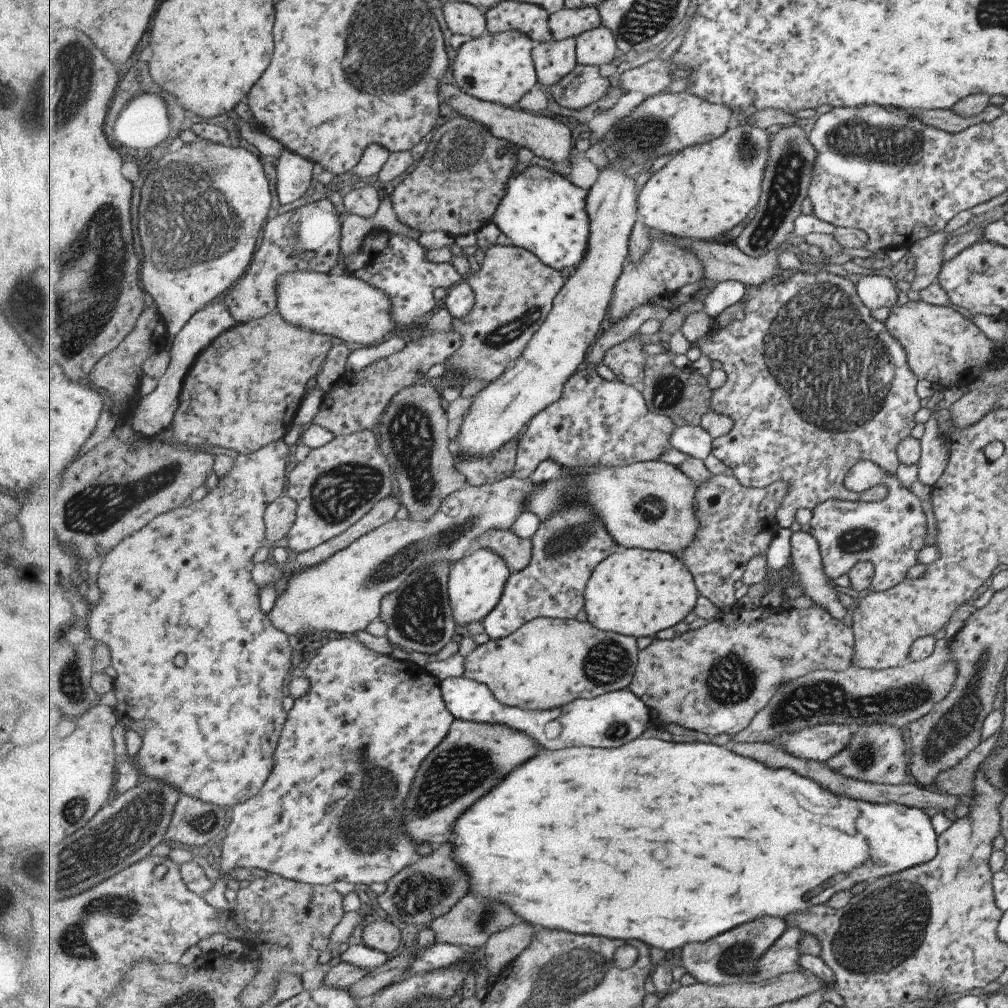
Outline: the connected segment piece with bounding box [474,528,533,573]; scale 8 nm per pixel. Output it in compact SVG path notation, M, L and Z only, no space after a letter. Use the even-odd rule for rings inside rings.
M493 528L479 536L475 540L475 548L485 548L493 550L495 554L503 556L511 572L519 572L527 568L533 558L533 542L531 537L528 539L519 538L512 530L499 530Z

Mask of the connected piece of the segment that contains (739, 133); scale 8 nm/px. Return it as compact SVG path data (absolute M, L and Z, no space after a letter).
M749 123L734 124L730 129L711 142L691 145L676 153L643 185L638 196L640 219L655 232L676 236L681 239L715 240L739 226L753 208L758 208L762 199L763 180L767 172L771 152L771 134Z

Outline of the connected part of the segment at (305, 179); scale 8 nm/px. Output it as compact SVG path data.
M287 148L281 150L276 165L276 194L279 204L291 204L309 190L314 162Z

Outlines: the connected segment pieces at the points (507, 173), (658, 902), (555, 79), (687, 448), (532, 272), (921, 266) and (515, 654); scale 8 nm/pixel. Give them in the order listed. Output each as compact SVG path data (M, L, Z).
M457 115L437 127L418 166L391 187L396 214L421 233L441 230L455 238L481 232L493 223L518 162L514 143L493 136L481 122Z
M639 738L623 748L609 750L589 746L573 746L565 750L542 749L533 758L517 770L513 770L504 782L499 782L499 786L495 786L487 796L477 800L475 808L471 812L467 810L467 816L461 816L455 822L455 840L451 840L451 844L457 846L453 858L459 858L459 864L465 866L465 870L469 872L469 894L473 892L479 898L501 900L503 904L511 906L511 910L519 914L523 922L529 922L539 930L559 928L583 934L601 934L607 938L641 940L649 946L657 946L671 952L683 948L689 942L707 942L755 918L787 918L807 912L807 908L825 904L835 892L849 890L857 882L877 880L922 865L936 855L936 834L931 826L930 816L927 816L925 811L907 808L901 804L869 804L847 796L835 796L814 780L809 780L793 770L769 768L757 760L739 756L739 753L733 752L730 745L717 746L702 741L675 743L657 738Z
M576 37L538 43L534 48L535 68L539 81L552 88L578 66Z
M693 425L679 426L671 436L673 449L681 450L701 460L712 454L713 441L713 436L705 428Z
M513 244L495 245L488 249L480 269L467 280L477 296L475 310L465 318L452 320L452 330L463 336L463 346L444 362L444 370L449 376L447 384L457 386L459 382L459 386L465 386L473 378L489 383L499 380L523 356L535 333L545 324L553 310L555 297L562 291L566 281L561 270L547 266L539 256L529 252L527 248Z
M937 231L932 235L917 240L907 249L909 255L915 256L915 276L910 282L909 291L921 292L923 288L936 281L943 256L941 250L945 246L945 232Z
M538 617L505 638L490 639L484 645L479 645L469 656L466 656L464 676L487 684L491 688L491 692L495 694L495 698L501 704L505 704L505 706L519 706L519 708L525 708L525 710L551 710L551 708L561 708L561 706L565 706L569 702L575 702L577 698L593 699L609 692L628 689L629 684L633 682L635 673L637 672L639 657L640 650L639 646L637 646L637 637L599 630L589 620L582 622L576 620L576 618L561 620L561 618Z

